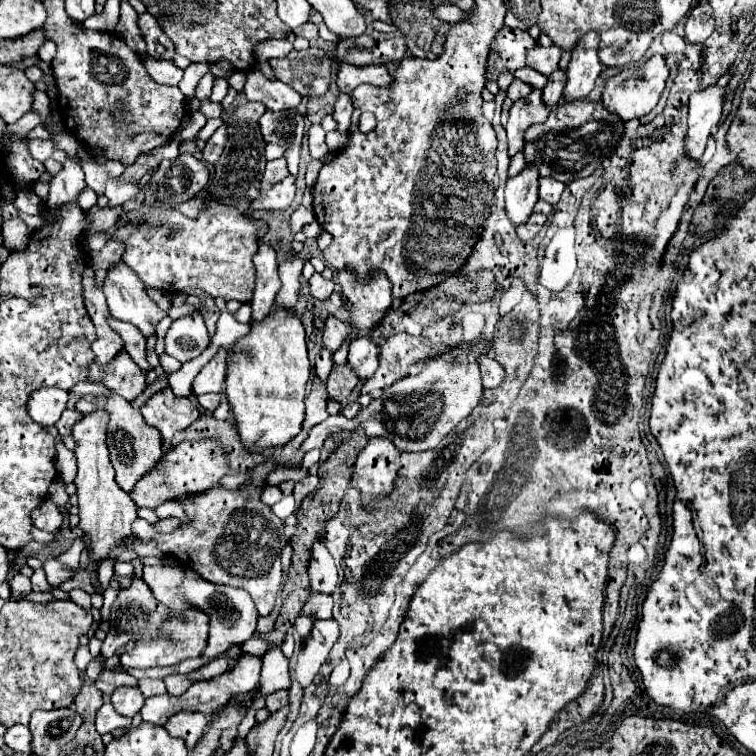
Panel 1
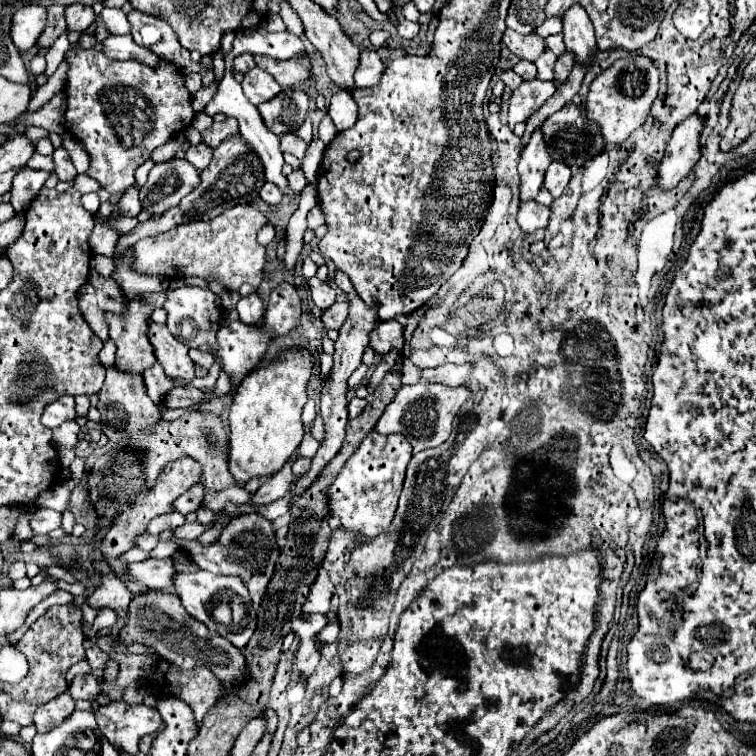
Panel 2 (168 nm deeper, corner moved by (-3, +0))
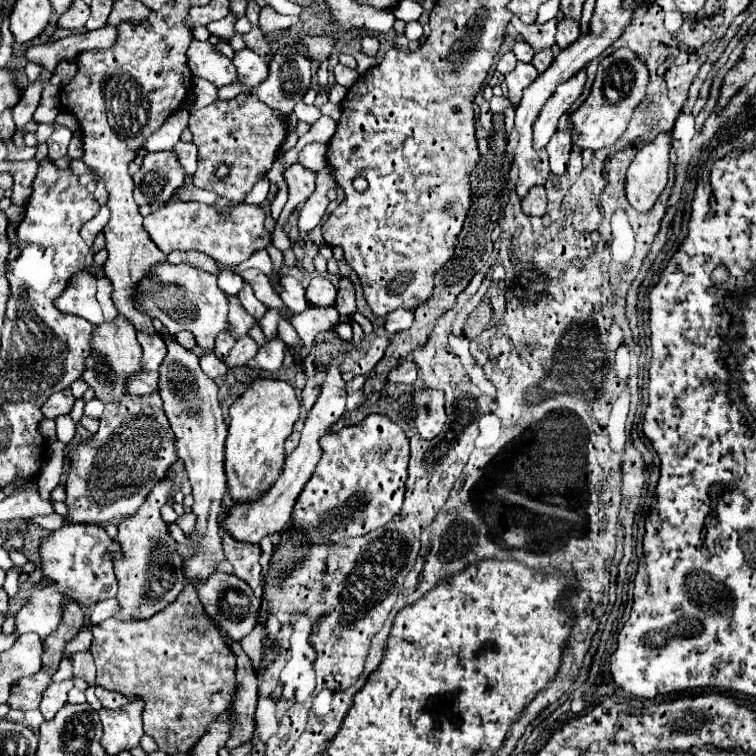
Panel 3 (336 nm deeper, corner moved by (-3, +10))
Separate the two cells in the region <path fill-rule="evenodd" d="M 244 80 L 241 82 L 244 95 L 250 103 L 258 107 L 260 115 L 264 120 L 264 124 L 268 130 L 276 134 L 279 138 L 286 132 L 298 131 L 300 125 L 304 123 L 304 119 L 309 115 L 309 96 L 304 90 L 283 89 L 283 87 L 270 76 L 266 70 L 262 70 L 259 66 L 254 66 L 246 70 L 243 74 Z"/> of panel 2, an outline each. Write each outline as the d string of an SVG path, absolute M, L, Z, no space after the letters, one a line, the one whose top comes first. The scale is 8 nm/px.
M259 66L246 70L243 75L244 80L242 80L241 86L244 95L256 107L261 102L268 102L268 99L274 98L283 90L274 77Z
M283 89L268 102L258 104L258 111L268 130L279 138L298 131L309 115L309 96L304 90Z

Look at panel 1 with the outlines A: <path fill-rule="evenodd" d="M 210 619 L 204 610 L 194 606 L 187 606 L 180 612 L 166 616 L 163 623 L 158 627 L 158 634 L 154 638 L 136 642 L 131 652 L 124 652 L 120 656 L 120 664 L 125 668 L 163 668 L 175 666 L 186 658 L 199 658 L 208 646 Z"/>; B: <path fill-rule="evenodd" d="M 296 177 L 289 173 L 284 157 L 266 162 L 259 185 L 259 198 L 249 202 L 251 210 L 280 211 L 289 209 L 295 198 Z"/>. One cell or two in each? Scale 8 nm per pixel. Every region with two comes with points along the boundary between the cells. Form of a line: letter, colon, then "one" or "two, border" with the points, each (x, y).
A: one
B: two, border (290, 173), (269, 186), (260, 188)

